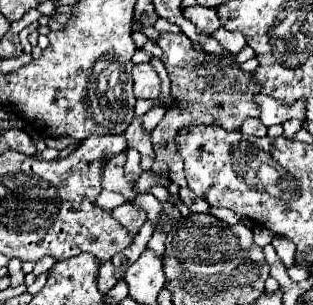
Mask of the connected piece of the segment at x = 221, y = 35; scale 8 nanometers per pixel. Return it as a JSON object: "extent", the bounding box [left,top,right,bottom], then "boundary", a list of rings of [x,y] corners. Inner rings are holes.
{"extent":[213,27,245,55],"boundary":[[[219,27],[213,37],[221,43],[221,47],[231,53],[231,55],[237,55],[243,47],[245,47],[245,37],[241,37],[241,33],[231,33],[231,31],[225,31],[223,27]]]}

